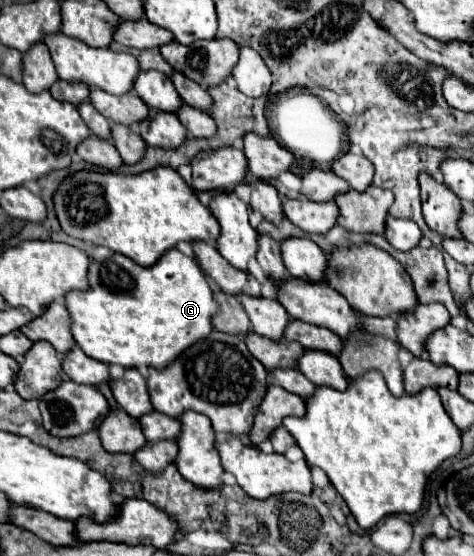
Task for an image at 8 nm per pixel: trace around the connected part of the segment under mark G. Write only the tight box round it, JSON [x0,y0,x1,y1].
[66,248,218,368]

